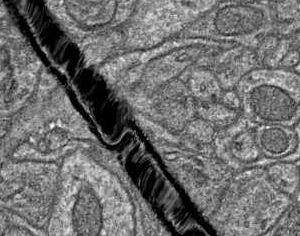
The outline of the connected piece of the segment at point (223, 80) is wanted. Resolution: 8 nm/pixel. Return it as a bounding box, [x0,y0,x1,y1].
[211,46,258,91]

